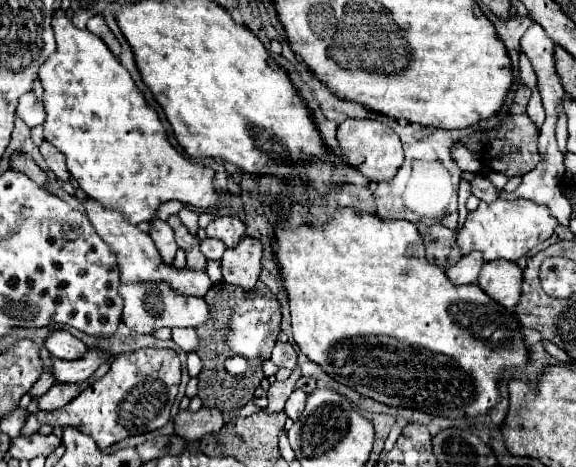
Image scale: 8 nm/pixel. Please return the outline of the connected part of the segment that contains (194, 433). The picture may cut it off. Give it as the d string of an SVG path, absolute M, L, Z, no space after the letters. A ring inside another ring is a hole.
M201 407L199 411L179 411L175 415L175 433L187 441L199 441L201 437L219 431L225 425L221 411L213 407Z

